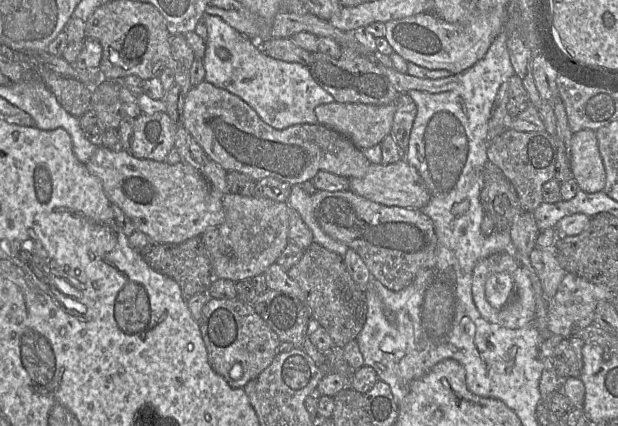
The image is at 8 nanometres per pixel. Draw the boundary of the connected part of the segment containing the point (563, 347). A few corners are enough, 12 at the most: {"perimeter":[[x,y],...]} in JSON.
{"perimeter":[[578,337],[563,338],[551,366],[560,380],[579,378],[583,369]]}

